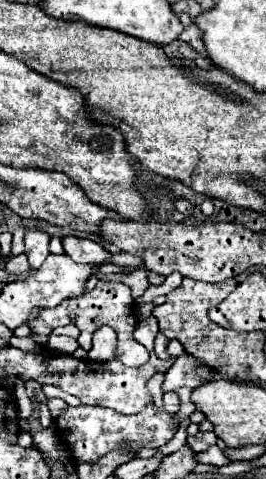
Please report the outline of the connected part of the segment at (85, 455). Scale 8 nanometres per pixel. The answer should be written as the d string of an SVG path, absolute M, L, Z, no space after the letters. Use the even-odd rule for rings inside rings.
M78 405L78 407L68 407L58 417L56 431L62 437L62 441L68 445L74 463L82 463L82 461L96 463L102 455L114 449L126 449L126 451L136 453L144 447L156 449L156 447L166 445L176 433L176 427L172 425L172 417L174 415L166 411L158 411L154 405L148 405L138 415L122 415L106 407Z

